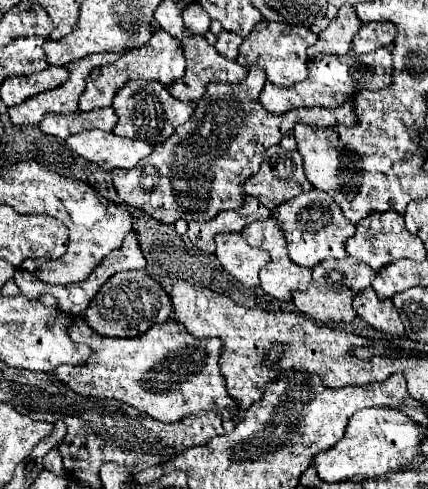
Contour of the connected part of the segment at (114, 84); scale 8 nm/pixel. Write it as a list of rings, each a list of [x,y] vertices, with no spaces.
[[[157,30],[153,34],[153,38],[139,50],[127,52],[121,58],[117,58],[115,62],[103,66],[103,68],[95,68],[89,78],[87,78],[87,88],[81,94],[79,100],[79,110],[81,112],[91,112],[97,108],[107,108],[113,104],[115,94],[129,82],[129,80],[157,80],[161,84],[169,84],[177,78],[181,78],[185,74],[185,56],[183,56],[183,48],[181,42],[173,36],[169,36],[165,30]]]

